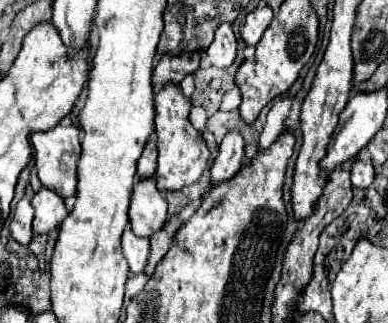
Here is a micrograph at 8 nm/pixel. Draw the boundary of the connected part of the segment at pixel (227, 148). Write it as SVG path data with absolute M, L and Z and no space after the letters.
M232 131L224 137L220 153L214 159L214 165L210 169L210 185L218 185L234 177L242 167L242 159L244 159L244 139L238 131Z

